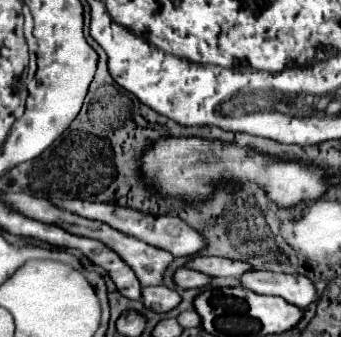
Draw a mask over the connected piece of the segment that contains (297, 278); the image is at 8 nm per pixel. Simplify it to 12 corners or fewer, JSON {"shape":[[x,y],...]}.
{"shape":[[254,271],[242,287],[306,309],[316,287],[306,275]]}

